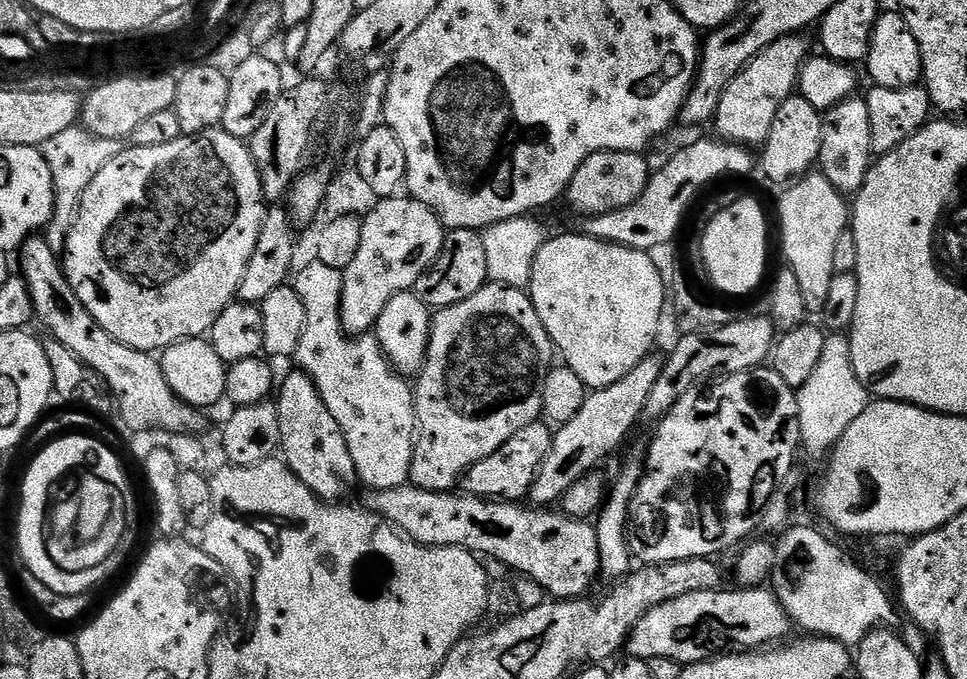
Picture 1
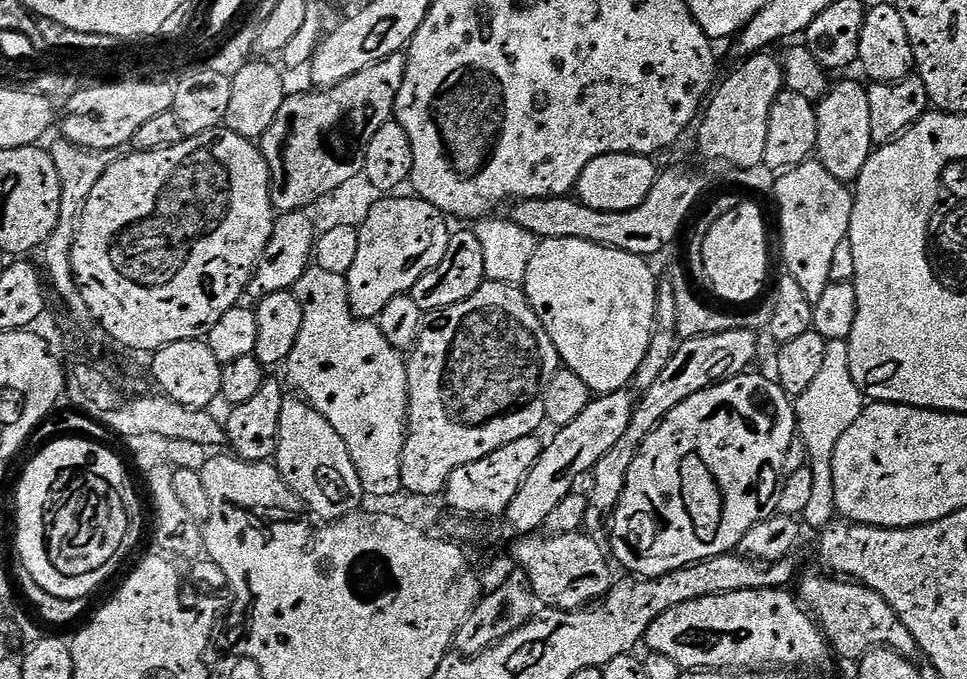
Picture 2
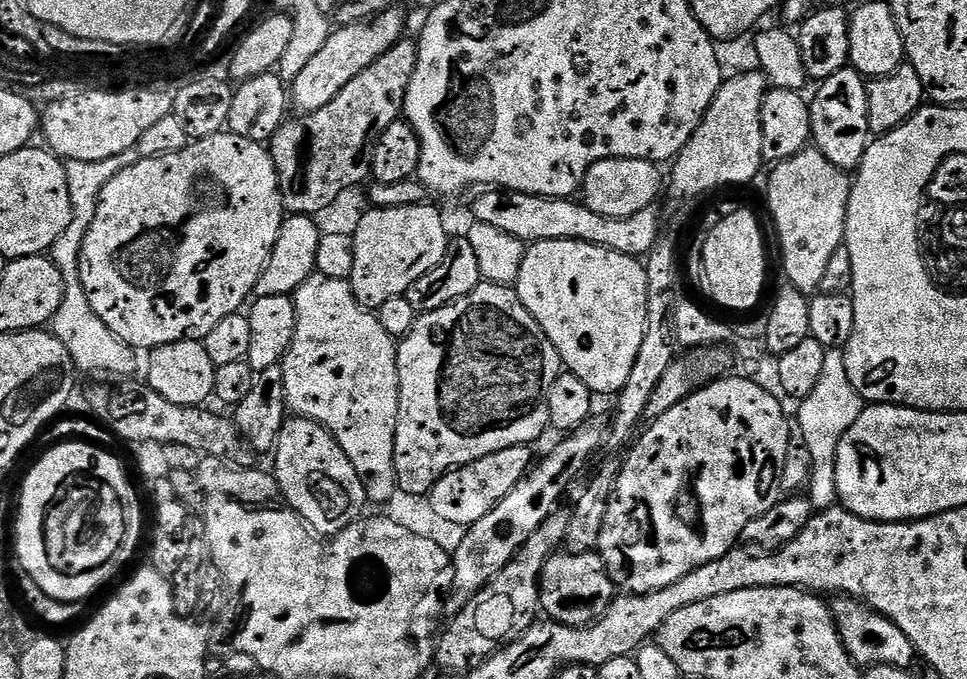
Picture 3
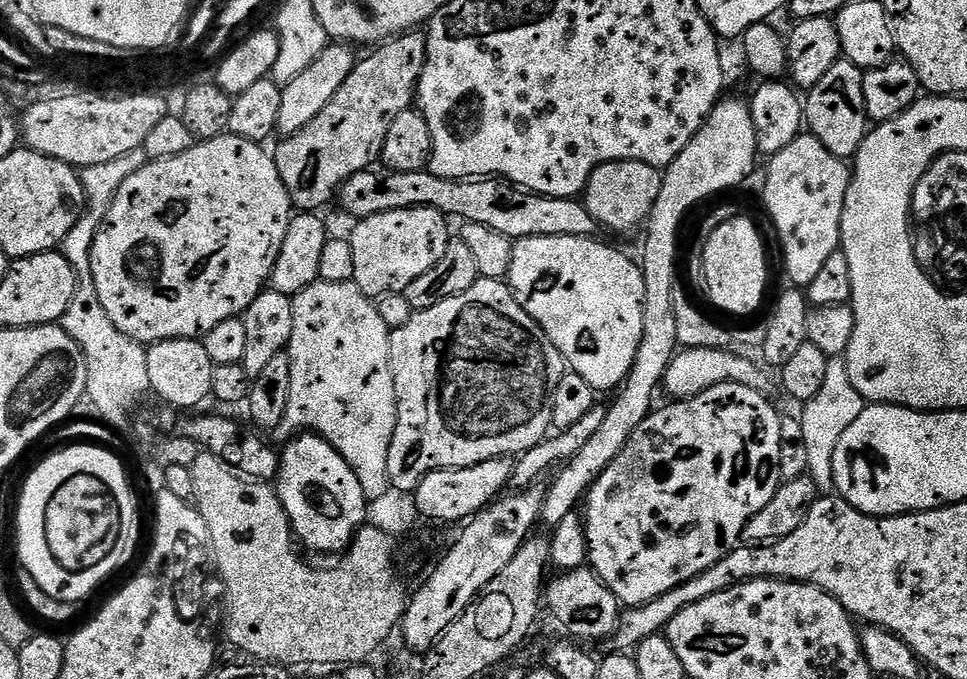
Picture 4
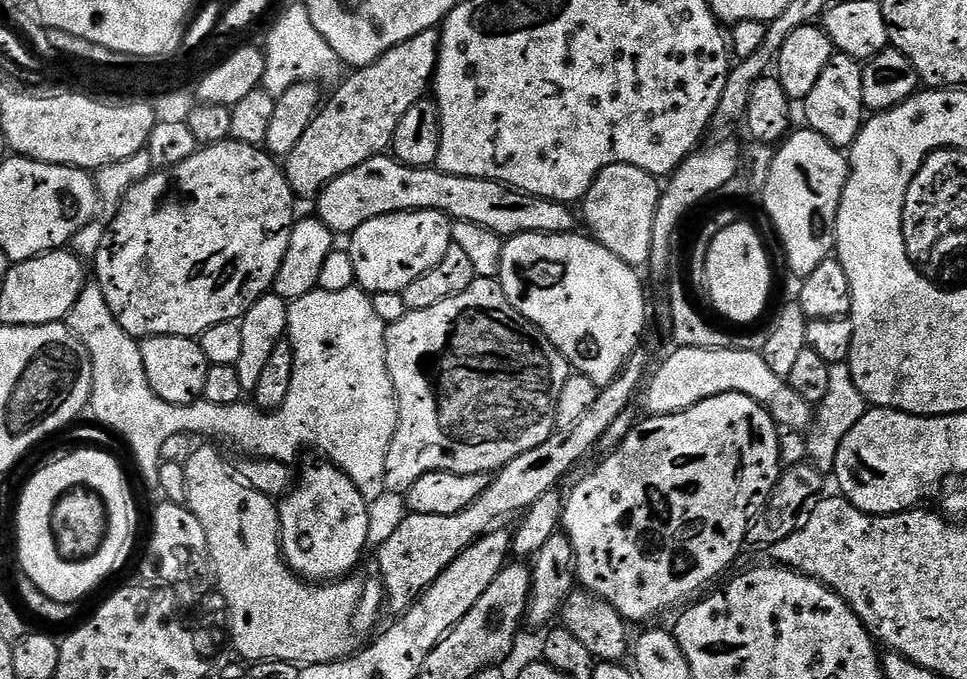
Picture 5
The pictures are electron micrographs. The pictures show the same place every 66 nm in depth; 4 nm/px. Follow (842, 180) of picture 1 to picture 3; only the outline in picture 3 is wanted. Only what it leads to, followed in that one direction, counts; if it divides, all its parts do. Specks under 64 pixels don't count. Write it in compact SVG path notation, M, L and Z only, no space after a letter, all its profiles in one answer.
M849 66L838 70L838 74L830 74L830 78L819 81L817 88L820 89L810 96L808 106L812 123L811 143L822 154L826 154L826 158L830 158L834 166L851 173L860 167L872 136L870 118L866 114L868 86L865 77Z

